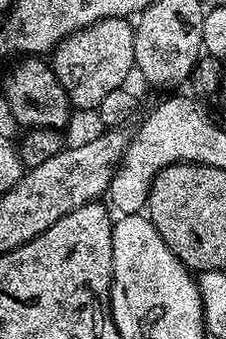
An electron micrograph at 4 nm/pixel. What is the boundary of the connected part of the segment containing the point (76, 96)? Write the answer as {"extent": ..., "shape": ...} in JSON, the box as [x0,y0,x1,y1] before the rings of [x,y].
{"extent":[50,18,134,108],"shape":[[[107,18],[75,30],[56,43],[51,51],[50,69],[57,83],[68,94],[73,107],[94,108],[102,96],[125,85],[124,77],[133,69],[132,32],[134,26],[128,18]]]}

